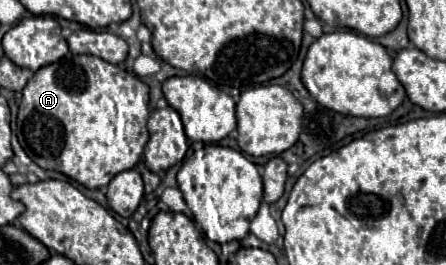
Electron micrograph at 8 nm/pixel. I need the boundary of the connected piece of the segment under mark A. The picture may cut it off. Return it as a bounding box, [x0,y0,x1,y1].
[18,55,148,189]

